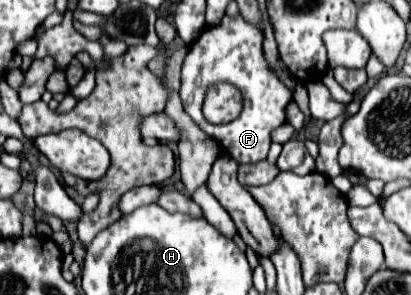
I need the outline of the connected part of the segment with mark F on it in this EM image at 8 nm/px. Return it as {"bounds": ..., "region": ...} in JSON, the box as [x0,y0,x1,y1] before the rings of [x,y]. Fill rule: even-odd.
{"bounds":[181,16,293,164],"region":[[[225,16],[221,24],[207,28],[197,40],[189,44],[189,52],[181,68],[181,100],[185,112],[199,124],[203,132],[213,136],[239,164],[259,162],[267,158],[271,146],[271,132],[287,122],[285,108],[293,102],[293,90],[289,90],[279,76],[269,68],[263,56],[263,34],[259,28],[247,24],[241,16]],[[229,82],[243,96],[241,114],[229,124],[211,124],[205,120],[201,108],[203,98],[211,84]]]}

